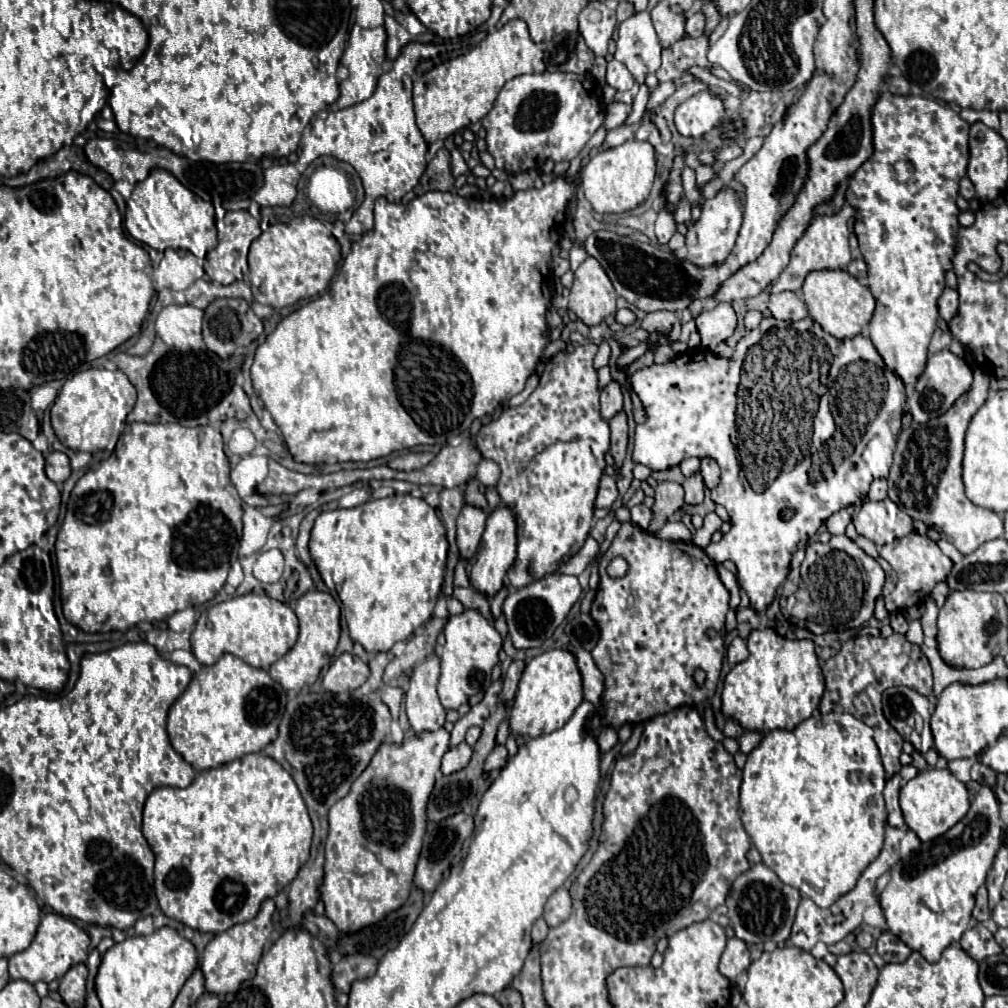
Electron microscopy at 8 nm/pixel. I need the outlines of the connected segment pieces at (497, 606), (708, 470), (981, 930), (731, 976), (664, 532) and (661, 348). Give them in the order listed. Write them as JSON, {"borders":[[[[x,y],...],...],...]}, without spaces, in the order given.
{"borders":[[[[503,585],[503,589],[499,591],[499,593],[495,593],[491,599],[489,599],[489,603],[491,603],[491,613],[493,613],[493,617],[499,617],[501,615],[501,605],[503,605],[503,599],[507,597],[507,587]]],[[[713,459],[701,461],[701,475],[707,489],[715,489],[719,485],[719,465]]],[[[975,925],[967,929],[959,941],[961,949],[971,955],[975,961],[983,961],[991,955],[999,955],[1003,949],[995,943],[993,933],[985,925]]],[[[731,937],[721,955],[719,971],[733,983],[737,979],[737,975],[749,967],[749,963],[751,963],[751,957],[749,957],[747,943],[743,943],[737,937]]],[[[667,522],[660,530],[652,533],[655,537],[668,541],[685,541],[690,543],[692,534],[689,529],[681,522]]],[[[656,345],[654,349],[654,363],[664,364],[676,357],[672,348],[668,345]]]]}

